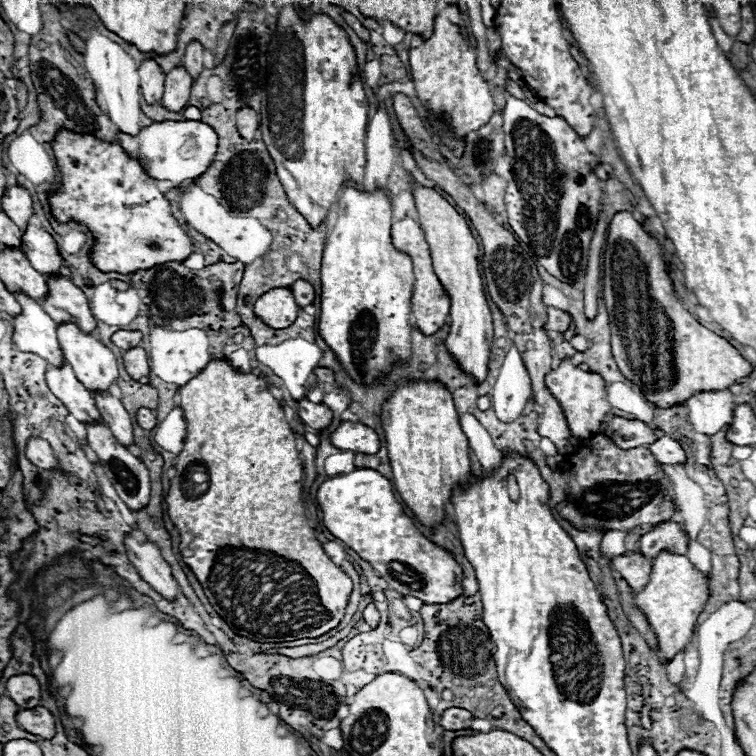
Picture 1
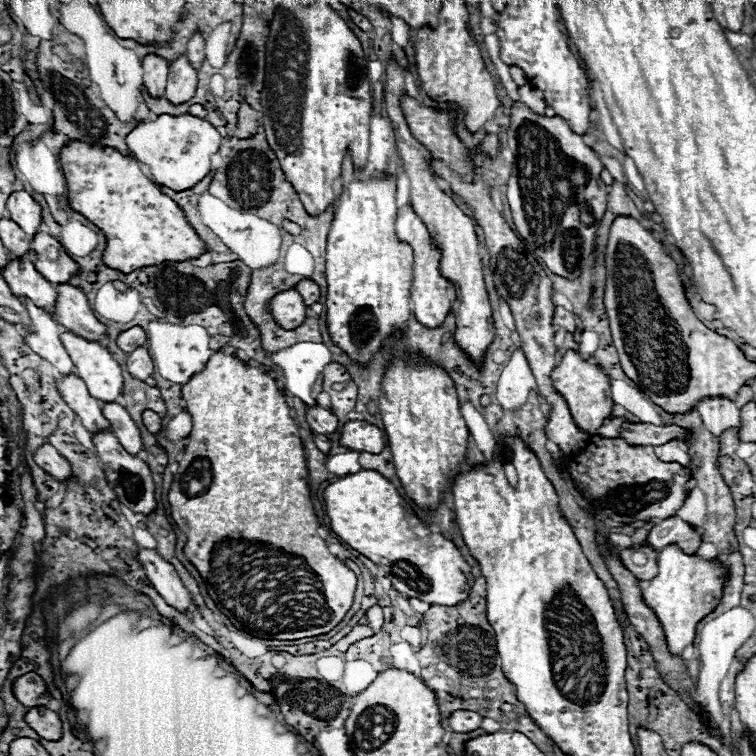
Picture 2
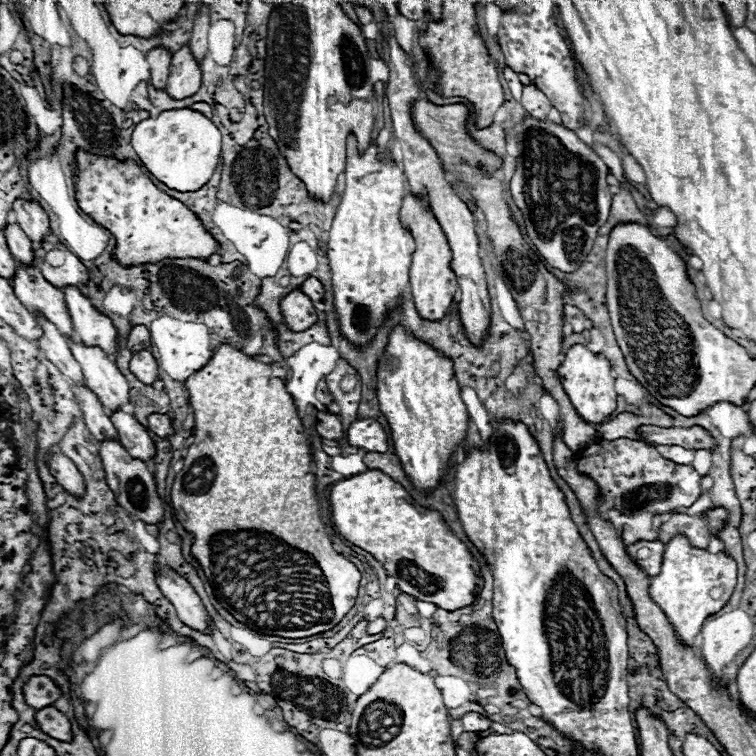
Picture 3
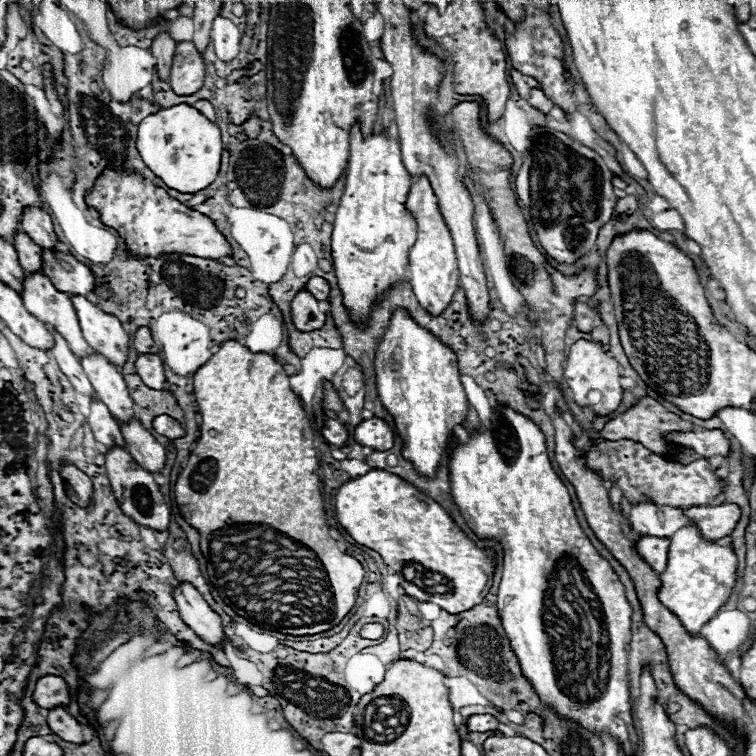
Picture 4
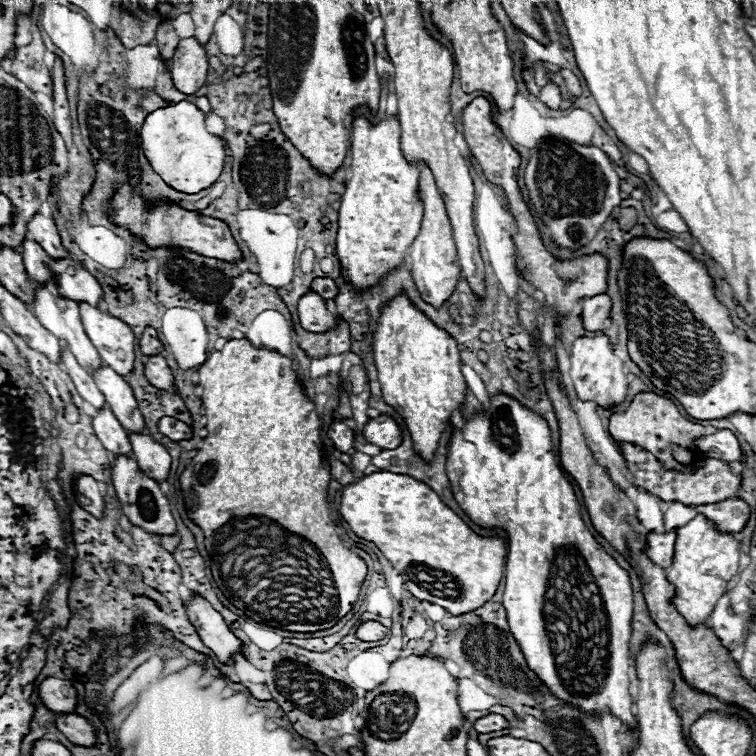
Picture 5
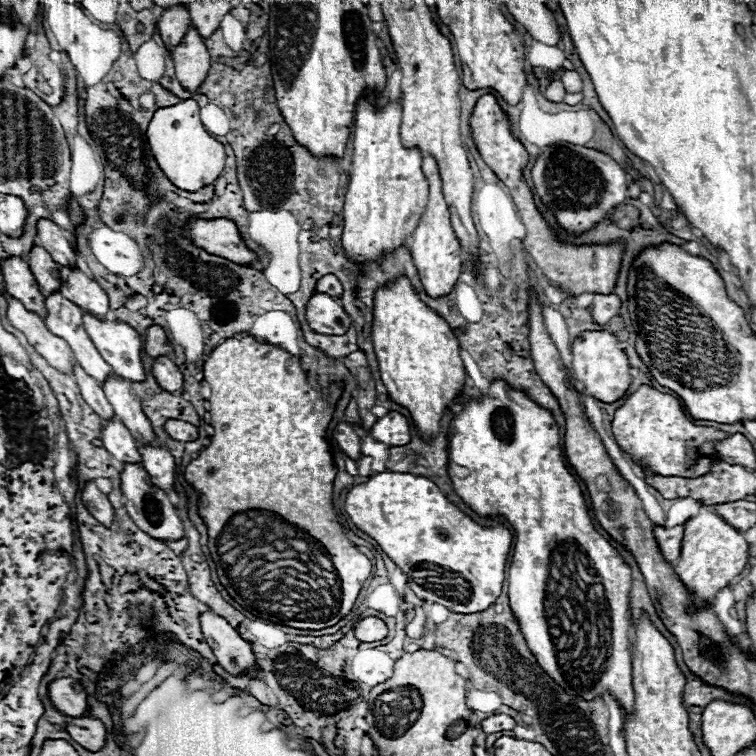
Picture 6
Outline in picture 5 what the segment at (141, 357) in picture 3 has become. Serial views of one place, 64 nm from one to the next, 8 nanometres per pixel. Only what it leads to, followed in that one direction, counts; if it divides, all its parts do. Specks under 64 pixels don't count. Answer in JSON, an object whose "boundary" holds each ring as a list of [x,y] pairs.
{"boundary":[[[150,356],[144,372],[146,372],[146,378],[152,382],[152,386],[160,386],[160,390],[176,392],[174,374],[164,356]]]}

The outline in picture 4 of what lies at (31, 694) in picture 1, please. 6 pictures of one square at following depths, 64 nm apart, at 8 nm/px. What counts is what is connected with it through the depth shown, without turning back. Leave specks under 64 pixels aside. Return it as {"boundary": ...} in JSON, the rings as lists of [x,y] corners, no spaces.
{"boundary":[[[42,676],[34,688],[34,702],[40,708],[52,710],[70,704],[70,686],[60,676]]]}

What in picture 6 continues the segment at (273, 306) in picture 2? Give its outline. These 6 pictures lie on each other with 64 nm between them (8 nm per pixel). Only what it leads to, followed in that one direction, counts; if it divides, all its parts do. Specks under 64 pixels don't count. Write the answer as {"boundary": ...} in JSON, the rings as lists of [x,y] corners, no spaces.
{"boundary":[[[316,292],[306,306],[306,320],[312,330],[320,334],[342,336],[352,326],[352,318],[340,304],[340,298]]]}

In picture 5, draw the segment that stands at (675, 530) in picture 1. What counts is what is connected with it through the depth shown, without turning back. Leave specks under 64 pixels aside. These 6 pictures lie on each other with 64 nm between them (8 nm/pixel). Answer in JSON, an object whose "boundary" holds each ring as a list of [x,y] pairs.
{"boundary":[[[724,500],[718,504],[702,504],[698,506],[698,512],[708,514],[708,518],[712,518],[712,522],[720,526],[720,530],[736,534],[750,520],[752,508],[744,500]]]}

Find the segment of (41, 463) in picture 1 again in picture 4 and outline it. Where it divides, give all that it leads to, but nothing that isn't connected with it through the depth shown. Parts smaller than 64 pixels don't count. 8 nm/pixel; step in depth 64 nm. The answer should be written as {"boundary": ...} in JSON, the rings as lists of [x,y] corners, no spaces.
{"boundary":[[[66,464],[60,474],[64,476],[66,480],[66,492],[68,492],[68,498],[82,506],[82,508],[88,508],[90,502],[92,502],[92,494],[94,494],[94,486],[92,486],[92,480],[80,472],[76,466],[70,466]]]}

